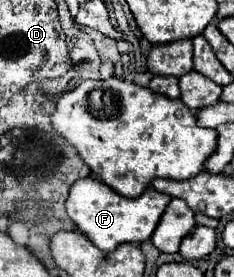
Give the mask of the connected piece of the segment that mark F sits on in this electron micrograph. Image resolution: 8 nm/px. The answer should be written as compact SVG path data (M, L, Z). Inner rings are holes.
M88 177L78 179L68 195L66 211L70 219L76 223L76 227L100 249L114 251L122 243L142 243L148 241L164 213L164 209L170 203L170 195L164 195L154 189L146 189L144 195L136 199L128 199L118 195L114 189L110 189L106 183Z

